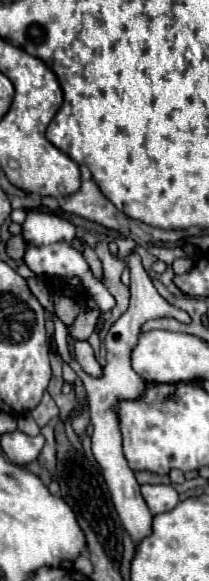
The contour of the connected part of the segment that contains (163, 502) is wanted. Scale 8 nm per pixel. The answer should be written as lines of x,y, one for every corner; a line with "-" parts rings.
143,485
141,493
153,515
173,511
179,503
179,495
171,485

